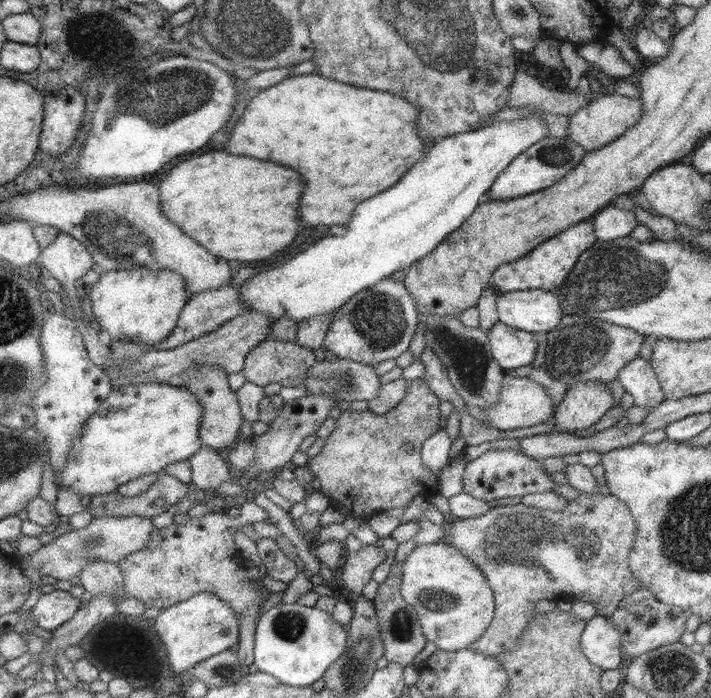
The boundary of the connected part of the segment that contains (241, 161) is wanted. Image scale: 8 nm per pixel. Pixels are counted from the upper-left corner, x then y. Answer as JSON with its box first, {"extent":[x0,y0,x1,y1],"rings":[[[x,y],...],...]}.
{"extent":[160,152,304,261],"rings":[[[228,152],[192,154],[160,184],[162,210],[184,234],[220,258],[239,261],[270,258],[294,242],[302,194],[304,180],[294,170]]]}

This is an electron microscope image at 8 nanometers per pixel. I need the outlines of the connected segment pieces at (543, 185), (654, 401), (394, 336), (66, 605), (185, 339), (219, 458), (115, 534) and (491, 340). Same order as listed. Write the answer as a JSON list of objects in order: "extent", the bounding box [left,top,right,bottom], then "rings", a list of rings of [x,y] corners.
[{"extent":[486,135,587,201],"rings":[[[548,135],[512,160],[494,181],[486,199],[499,201],[523,197],[539,190],[551,188],[553,184],[564,178],[564,175],[574,170],[582,162],[586,153],[587,150],[578,146],[576,142],[572,142],[570,136],[559,138]]]},{"extent":[616,356,667,408],"rings":[[[640,356],[622,367],[616,380],[622,384],[626,398],[635,406],[654,408],[667,400],[660,392],[661,384],[649,361]]]},{"extent":[322,278,418,367],"rings":[[[385,278],[372,288],[358,292],[334,313],[322,348],[339,358],[375,367],[409,350],[418,326],[418,314],[405,284]]]},{"extent":[32,588,83,631],"rings":[[[56,588],[40,597],[32,609],[32,618],[40,628],[49,631],[56,630],[80,611],[83,606],[80,600],[81,598],[74,596],[70,591]]]},{"extent":[154,285,247,349],"rings":[[[222,285],[217,289],[203,290],[196,293],[189,301],[188,304],[182,309],[180,318],[178,319],[177,326],[170,334],[169,338],[164,338],[160,344],[156,344],[154,349],[174,349],[182,344],[190,342],[194,338],[217,330],[222,323],[229,321],[235,316],[241,315],[246,312],[247,304],[243,304],[239,300],[239,289],[232,287],[232,285]]]},{"extent":[189,446,235,493],"rings":[[[202,446],[196,454],[189,458],[192,470],[193,487],[207,493],[214,493],[215,488],[224,482],[235,482],[235,470],[226,462],[224,453],[216,449]]]},{"extent":[19,515,154,581],"rings":[[[102,515],[98,518],[93,517],[91,522],[83,528],[68,530],[58,537],[48,537],[42,548],[34,554],[20,556],[19,559],[22,561],[22,568],[34,567],[46,576],[70,581],[74,576],[80,576],[89,562],[104,560],[116,564],[129,554],[144,548],[154,529],[152,519],[145,516]]]},{"extent":[486,321,538,371],"rings":[[[498,321],[486,336],[494,362],[505,371],[531,365],[535,360],[538,340],[534,333]]]}]

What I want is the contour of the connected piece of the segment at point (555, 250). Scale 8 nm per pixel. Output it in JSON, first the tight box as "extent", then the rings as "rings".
{"extent":[491,217,598,293],"rings":[[[593,217],[570,225],[565,231],[559,232],[555,237],[542,242],[524,256],[499,266],[492,273],[491,286],[500,293],[530,289],[542,289],[556,293],[564,284],[566,277],[572,272],[580,255],[585,250],[592,248],[593,243],[598,241]]]}

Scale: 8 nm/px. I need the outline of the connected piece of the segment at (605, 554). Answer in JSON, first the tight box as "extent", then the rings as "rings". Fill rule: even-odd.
{"extent":[441,492,642,656],"rings":[[[596,492],[580,493],[563,510],[529,509],[522,502],[508,506],[502,506],[503,517],[500,515],[501,507],[496,506],[479,517],[457,519],[449,526],[444,526],[441,541],[471,558],[489,580],[494,593],[494,619],[488,630],[469,646],[471,649],[492,656],[511,650],[525,632],[529,620],[536,614],[534,602],[540,602],[541,599],[589,602],[596,608],[597,615],[609,617],[616,611],[624,596],[642,588],[629,565],[629,554],[637,540],[637,522],[628,505],[617,496]]]}

